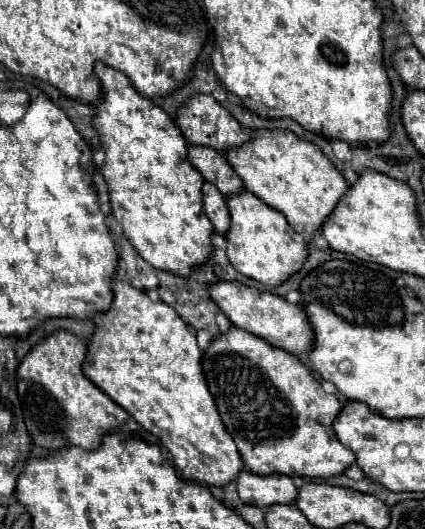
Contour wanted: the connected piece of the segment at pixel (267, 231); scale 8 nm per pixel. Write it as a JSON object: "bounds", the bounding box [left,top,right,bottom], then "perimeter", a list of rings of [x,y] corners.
{"bounds":[226,191,308,287],"perimeter":[[[250,191],[230,197],[228,209],[232,215],[232,227],[226,233],[228,259],[238,273],[256,279],[258,283],[278,287],[302,269],[308,259],[308,243],[300,233],[292,231],[282,213],[268,207]]]}

